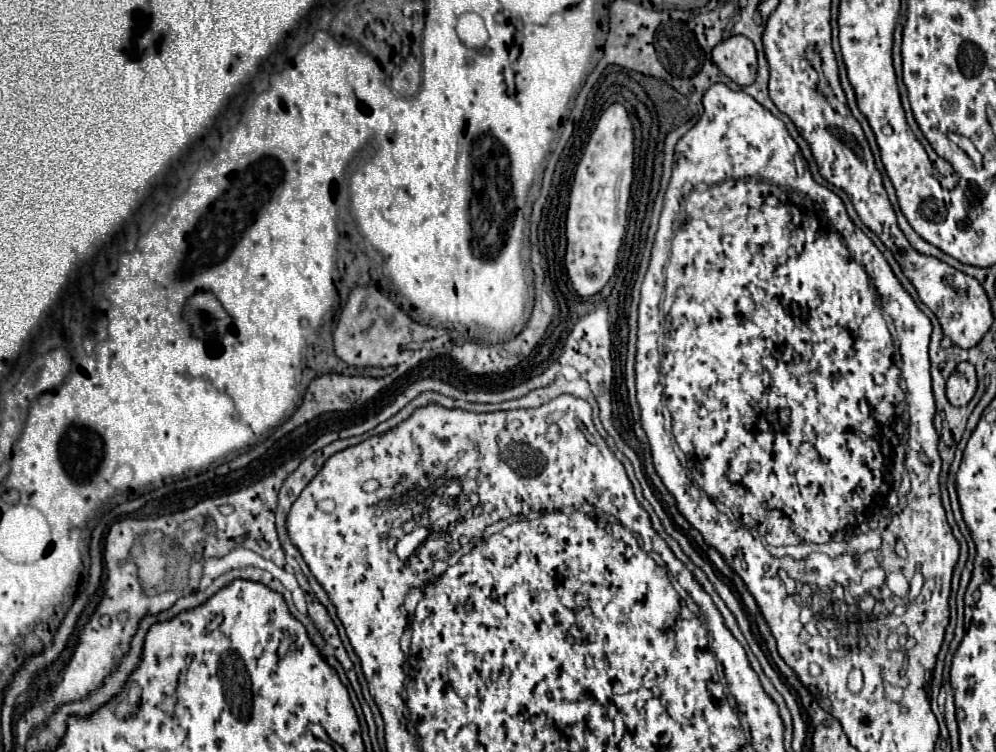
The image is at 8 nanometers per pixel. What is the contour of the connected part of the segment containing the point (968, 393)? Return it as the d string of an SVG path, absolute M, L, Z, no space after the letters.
M967 361L959 363L957 369L947 379L947 399L955 407L963 407L971 401L973 393L977 389L977 375L975 367Z

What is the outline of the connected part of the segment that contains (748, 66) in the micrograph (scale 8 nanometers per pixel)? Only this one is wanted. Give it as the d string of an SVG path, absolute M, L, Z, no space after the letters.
M733 35L713 49L713 61L717 67L731 77L737 85L745 87L755 81L757 75L757 51L751 39Z

